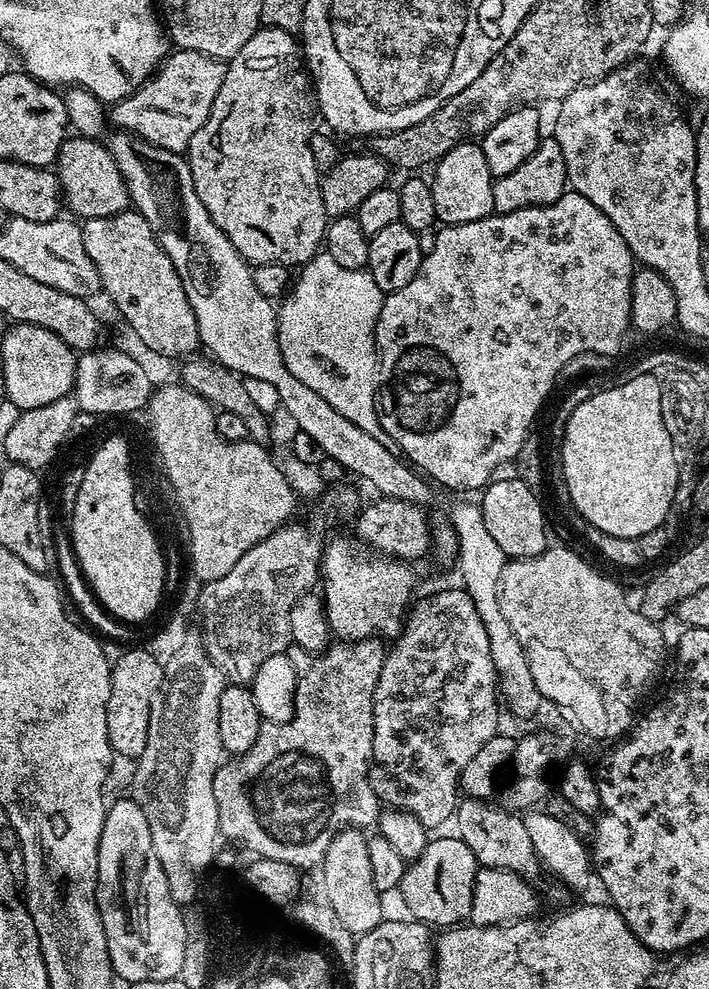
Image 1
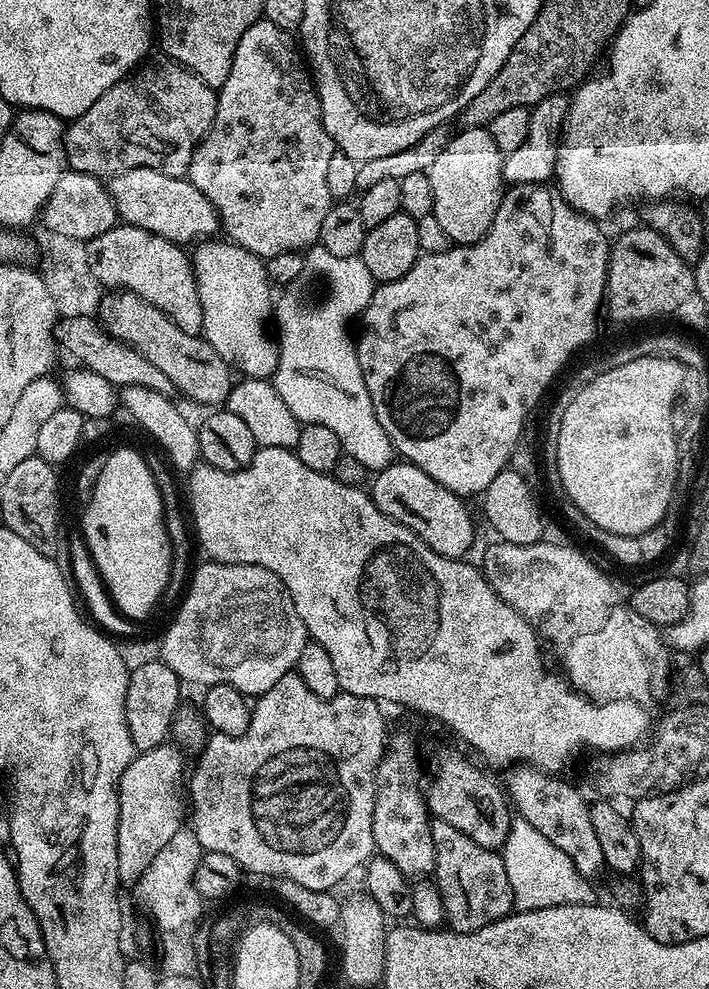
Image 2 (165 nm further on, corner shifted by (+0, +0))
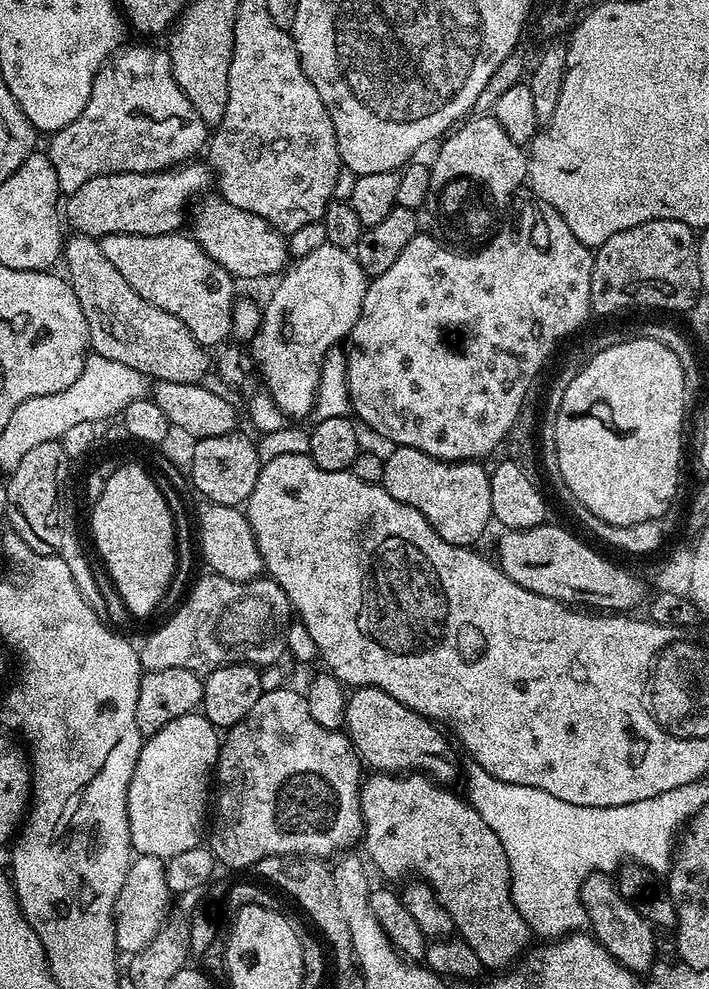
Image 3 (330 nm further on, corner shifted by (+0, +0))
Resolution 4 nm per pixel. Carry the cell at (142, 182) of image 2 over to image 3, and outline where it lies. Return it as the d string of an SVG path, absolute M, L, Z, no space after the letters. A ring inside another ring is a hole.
M205 195L191 209L190 228L191 224L198 246L202 246L202 250L210 254L210 258L214 258L214 262L221 264L237 281L260 280L263 276L272 275L275 277L283 273L289 263L290 253L285 233L278 231L270 222L258 218L258 214L250 214L250 210L238 210L238 206L230 206L230 202L220 199L219 195Z

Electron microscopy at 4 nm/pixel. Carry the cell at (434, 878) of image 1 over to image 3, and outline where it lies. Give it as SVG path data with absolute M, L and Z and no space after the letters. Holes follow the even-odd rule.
M376 772L372 777L365 779L360 785L360 817L364 819L364 831L362 833L362 845L368 851L367 859L372 859L371 867L381 872L388 880L403 881L407 872L413 872L413 877L419 878L423 883L428 884L432 888L433 894L437 900L450 914L452 919L452 927L458 933L459 939L466 941L470 946L470 950L474 950L474 954L478 954L478 958L484 963L485 969L491 970L508 970L513 967L529 951L528 936L530 937L530 929L528 923L522 918L522 914L518 914L518 910L512 901L512 879L510 878L510 862L506 862L506 850L502 850L502 842L498 842L498 834L494 834L494 830L490 830L490 826L486 826L486 822L482 822L482 814L478 814L478 810L474 810L472 805L468 803L463 795L455 796L451 787L438 784L430 776L423 774L393 774L390 772Z

